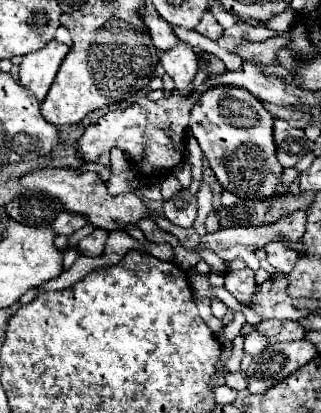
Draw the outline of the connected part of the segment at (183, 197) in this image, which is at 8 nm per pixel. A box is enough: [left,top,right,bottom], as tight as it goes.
[163,152,203,228]

